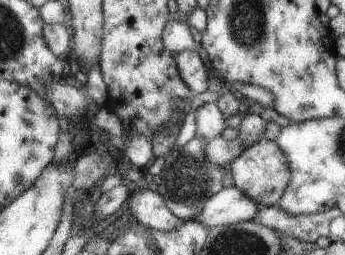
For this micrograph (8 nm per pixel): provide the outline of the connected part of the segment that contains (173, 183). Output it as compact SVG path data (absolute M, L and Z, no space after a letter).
M193 136L183 146L176 150L171 150L163 157L164 164L160 170L161 182L157 184L156 192L163 198L165 207L175 214L179 219L188 220L194 216L203 207L204 201L228 183L228 175L224 175L219 166L212 164L206 157L205 144L208 142L207 138L201 136Z

